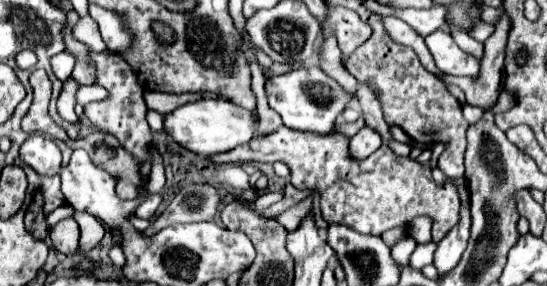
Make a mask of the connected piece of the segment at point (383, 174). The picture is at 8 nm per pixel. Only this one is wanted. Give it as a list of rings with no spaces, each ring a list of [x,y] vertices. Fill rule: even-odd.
[[[280,126],[276,132],[262,136],[262,138],[254,138],[248,144],[234,148],[232,152],[220,154],[220,156],[212,156],[210,160],[218,162],[218,164],[226,164],[226,162],[250,162],[250,160],[258,160],[258,162],[284,162],[290,172],[292,172],[292,186],[298,190],[314,190],[320,196],[320,210],[322,210],[322,218],[328,224],[342,224],[348,226],[360,234],[376,234],[380,236],[384,230],[390,230],[394,226],[400,224],[410,224],[410,220],[414,220],[416,216],[430,216],[434,220],[432,226],[432,240],[440,242],[452,226],[458,224],[460,220],[460,198],[456,188],[452,188],[452,184],[444,184],[438,186],[432,176],[430,176],[430,168],[428,166],[420,166],[418,162],[410,160],[410,158],[402,158],[396,156],[386,144],[382,144],[374,154],[370,154],[364,160],[354,160],[348,152],[348,142],[350,138],[338,132],[330,132],[330,134],[316,134],[316,132],[300,132],[300,130],[292,130],[286,126]]]

